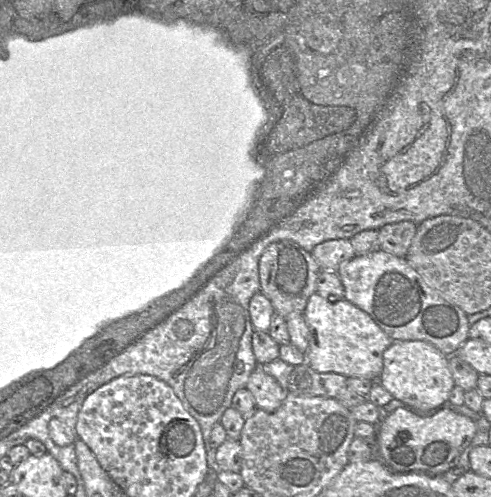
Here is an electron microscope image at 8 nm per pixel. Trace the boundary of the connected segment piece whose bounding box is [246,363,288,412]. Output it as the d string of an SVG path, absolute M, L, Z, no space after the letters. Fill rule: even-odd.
M257 363L246 388L251 392L257 408L274 412L282 405L288 390L283 389L273 376L267 374L262 365Z

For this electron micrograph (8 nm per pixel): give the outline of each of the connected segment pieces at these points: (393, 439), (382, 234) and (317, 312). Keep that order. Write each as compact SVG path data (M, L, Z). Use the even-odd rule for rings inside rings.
M397 408L381 425L379 445L384 459L396 474L436 476L446 474L457 464L475 433L475 421L449 408L441 409L428 417Z
M402 221L386 224L378 229L380 250L397 257L406 257L418 224Z
M317 292L303 312L309 328L306 363L319 373L337 373L378 381L383 370L383 353L393 340L364 311L345 299L330 299Z

